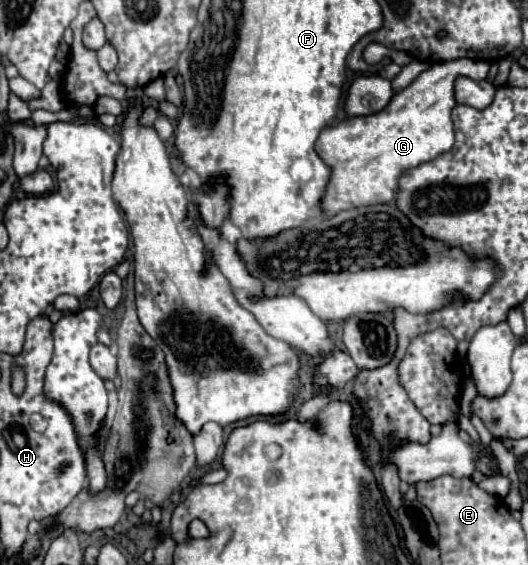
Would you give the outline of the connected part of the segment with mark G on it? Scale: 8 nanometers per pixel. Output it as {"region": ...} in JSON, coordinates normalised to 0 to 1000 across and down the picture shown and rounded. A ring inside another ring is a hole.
{"region":[[[864,104],[826,112],[795,129],[769,158],[746,165],[735,189],[693,207],[659,207],[614,225],[598,246],[598,271],[629,299],[614,352],[606,356],[614,384],[629,384],[667,366],[735,359],[750,352],[761,303],[818,285],[860,257],[860,225],[852,196],[860,193],[860,143],[879,133],[917,140],[928,115],[920,108]]]}

